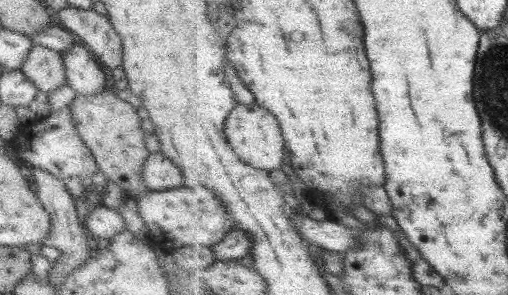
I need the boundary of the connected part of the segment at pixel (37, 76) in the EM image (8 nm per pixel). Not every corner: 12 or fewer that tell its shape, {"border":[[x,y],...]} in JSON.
{"border":[[33,44],[19,71],[37,90],[65,82],[59,52]]}

